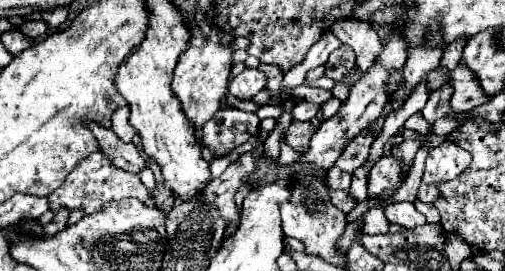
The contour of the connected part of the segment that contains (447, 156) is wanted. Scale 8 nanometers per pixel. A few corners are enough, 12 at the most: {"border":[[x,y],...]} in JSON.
{"border":[[441,143],[427,155],[423,183],[453,181],[467,169],[469,153]]}

